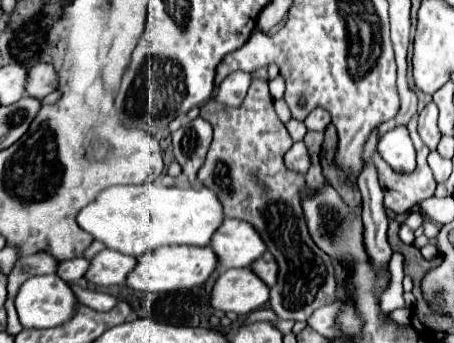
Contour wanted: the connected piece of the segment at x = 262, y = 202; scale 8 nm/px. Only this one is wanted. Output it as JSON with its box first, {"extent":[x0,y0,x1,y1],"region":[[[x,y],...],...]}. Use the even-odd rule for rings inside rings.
{"extent":[197,79,337,321],"region":[[[253,79],[243,103],[237,107],[209,99],[201,105],[201,117],[213,127],[213,143],[197,179],[217,193],[225,207],[225,217],[251,223],[261,233],[267,249],[275,255],[279,279],[277,285],[271,287],[269,303],[277,317],[307,321],[315,309],[337,299],[337,281],[331,259],[313,243],[305,225],[299,203],[305,177],[285,169],[283,155],[293,141],[275,113],[267,81]]]}

